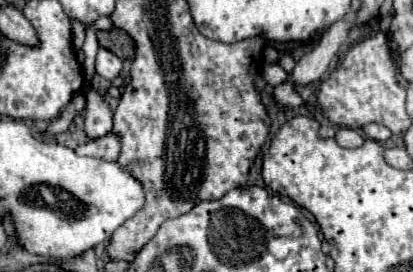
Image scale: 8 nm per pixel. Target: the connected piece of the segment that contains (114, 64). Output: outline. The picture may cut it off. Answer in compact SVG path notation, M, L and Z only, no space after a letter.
M100 47L96 53L96 73L112 81L114 77L118 77L120 71L122 71L122 59L116 57L112 51Z

